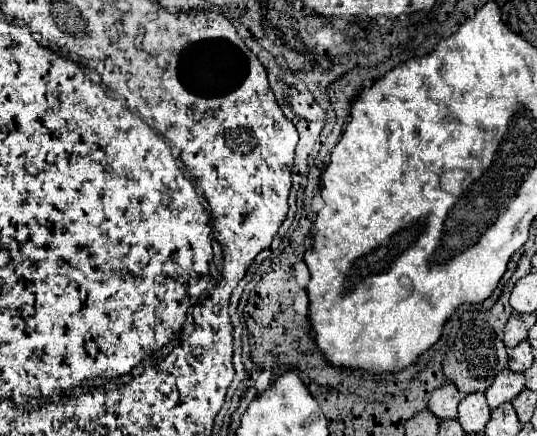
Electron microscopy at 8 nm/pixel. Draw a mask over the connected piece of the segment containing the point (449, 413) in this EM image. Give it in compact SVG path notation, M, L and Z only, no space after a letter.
M447 382L431 392L429 410L441 420L443 418L457 418L457 406L459 406L461 398L463 398L463 394L455 388L455 384Z

